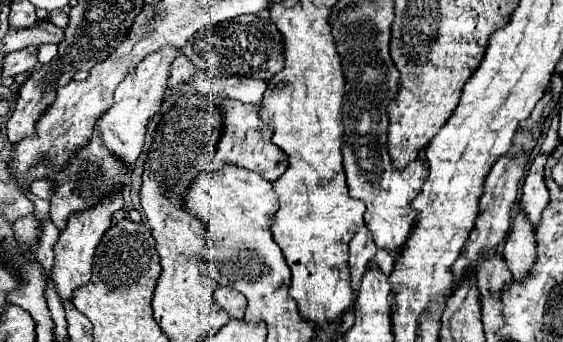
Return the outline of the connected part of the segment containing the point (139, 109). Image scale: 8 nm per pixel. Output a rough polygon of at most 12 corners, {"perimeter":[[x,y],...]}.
{"perimeter":[[177,48],[141,60],[97,122],[127,164],[141,154],[161,108]]}

